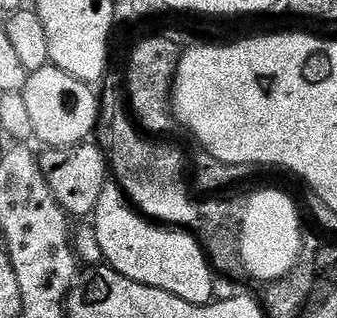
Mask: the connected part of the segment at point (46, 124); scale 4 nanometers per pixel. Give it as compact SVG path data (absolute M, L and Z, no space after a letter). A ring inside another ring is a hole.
M48 64L40 71L29 74L25 85L21 86L24 95L24 104L28 106L30 118L32 118L32 131L37 140L43 141L46 147L65 147L68 145L80 145L87 140L86 137L95 132L98 123L98 98L95 90L87 82L78 81L72 75L60 71L54 65Z

